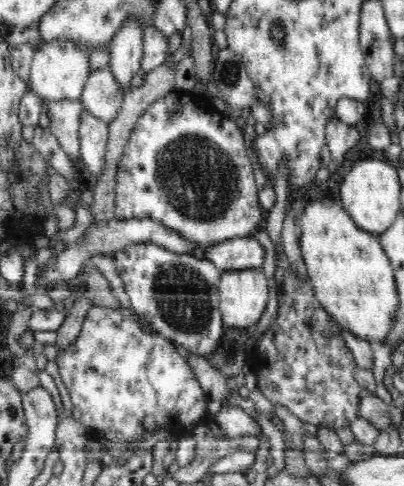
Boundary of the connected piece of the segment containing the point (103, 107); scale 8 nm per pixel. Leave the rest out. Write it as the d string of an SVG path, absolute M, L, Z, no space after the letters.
M110 67L91 71L79 98L82 108L109 122L116 118L123 103L123 92Z

